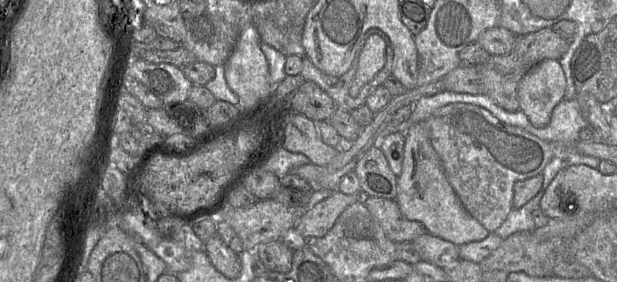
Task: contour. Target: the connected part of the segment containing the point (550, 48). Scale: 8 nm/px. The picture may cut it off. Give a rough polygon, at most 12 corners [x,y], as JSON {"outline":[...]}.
{"outline":[[552,28],[516,35],[512,50],[479,68],[485,92],[520,110],[518,84],[569,43]]}

